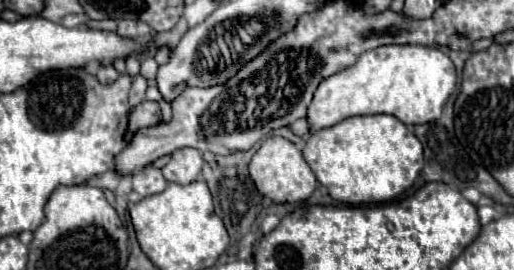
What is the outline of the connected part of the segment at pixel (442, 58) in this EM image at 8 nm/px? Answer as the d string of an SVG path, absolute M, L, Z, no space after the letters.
M381 45L379 49L371 49L367 53L361 53L359 61L355 65L331 75L325 79L309 105L307 119L311 123L311 129L325 129L331 127L347 117L355 115L375 115L375 113L389 113L399 117L405 125L421 125L437 121L443 113L443 105L449 99L449 95L457 87L457 73L453 61L439 51L437 47L429 45Z

